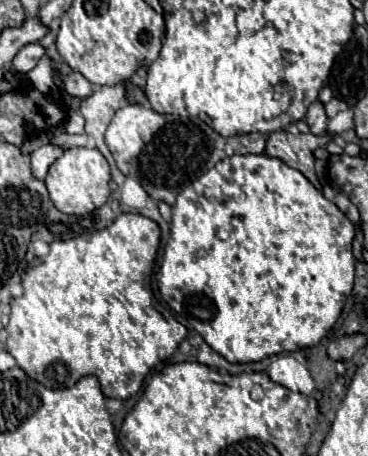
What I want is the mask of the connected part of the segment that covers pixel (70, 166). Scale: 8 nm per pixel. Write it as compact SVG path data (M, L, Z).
M89 147L65 149L63 155L49 167L49 173L45 177L45 185L53 205L67 215L85 215L99 209L109 199L109 181L109 163L97 149Z

